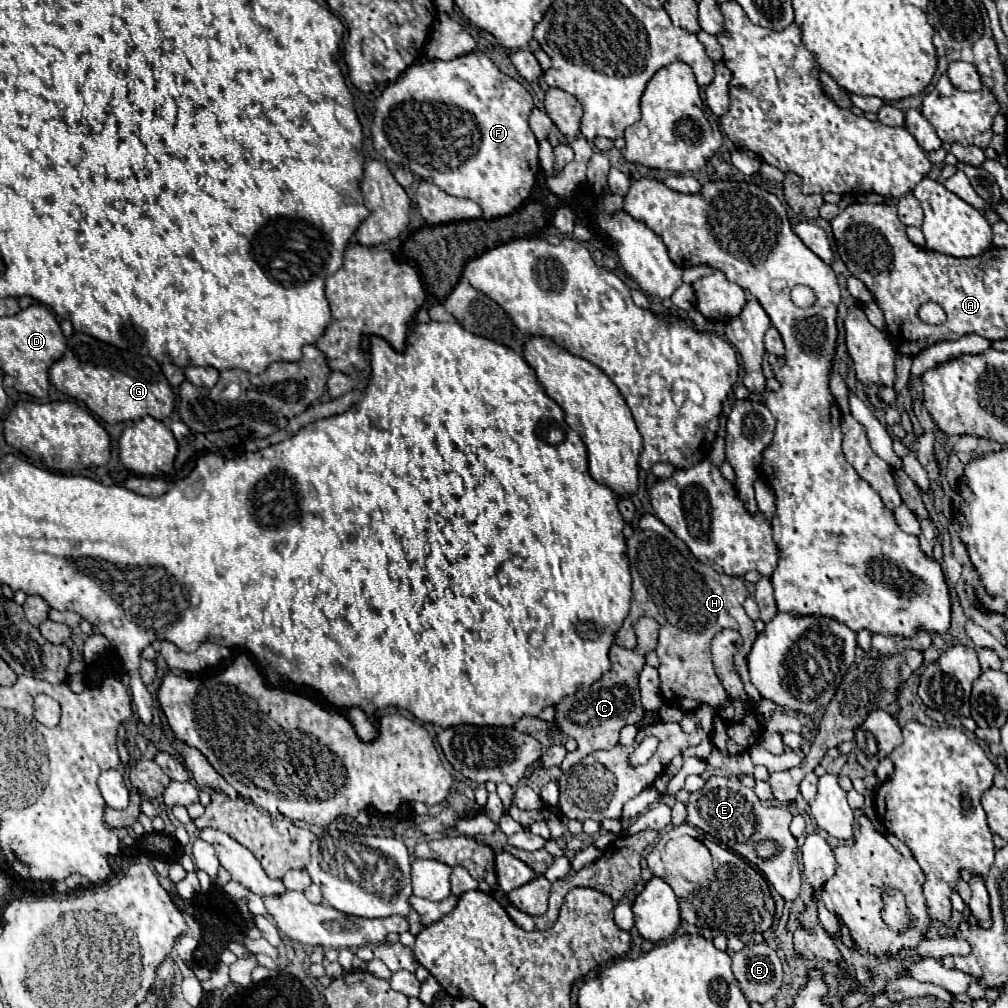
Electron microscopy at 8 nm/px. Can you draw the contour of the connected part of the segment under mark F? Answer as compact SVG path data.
M472 51L452 61L434 59L408 67L376 101L372 141L374 149L384 159L410 169L424 181L436 183L440 189L448 191L448 195L478 203L482 217L494 219L522 207L536 181L540 169L538 141L528 127L528 115L532 109L532 95L520 81L502 73L482 51Z

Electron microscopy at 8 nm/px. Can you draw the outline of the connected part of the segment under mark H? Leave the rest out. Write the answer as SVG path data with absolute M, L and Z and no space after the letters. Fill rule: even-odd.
M644 515L628 539L628 559L632 569L632 607L624 619L620 631L615 635L615 643L632 649L636 636L632 625L640 615L654 617L660 623L660 691L666 705L676 705L682 711L694 711L698 705L708 703L712 707L726 703L726 691L714 675L710 659L710 641L712 637L730 627L740 631L744 645L736 655L736 669L742 677L744 689L750 699L760 699L760 693L750 681L748 675L748 653L756 641L754 621L748 619L742 609L744 599L748 597L748 587L742 577L730 577L714 571L710 565L700 563L686 543L678 539L670 527L666 527L658 517ZM666 649L666 651L664 651ZM676 655L676 657L672 657Z

